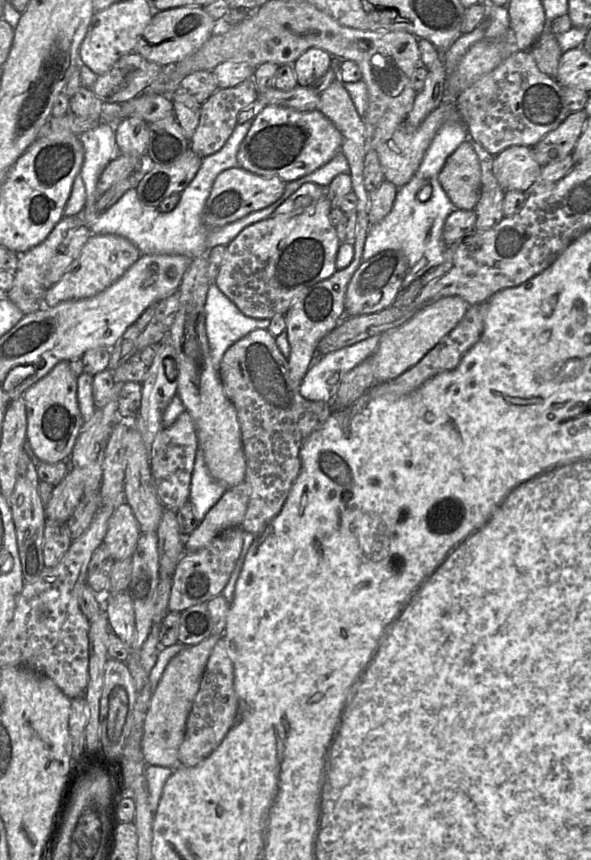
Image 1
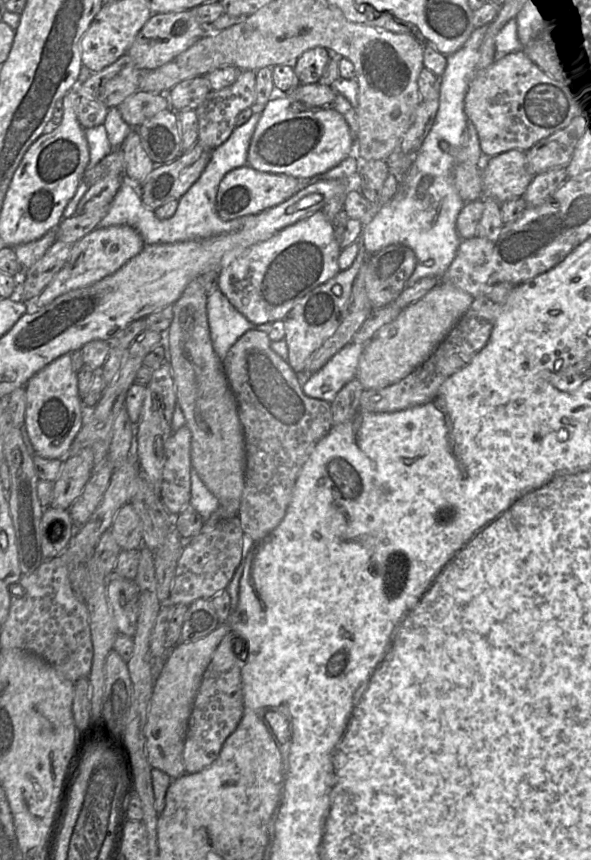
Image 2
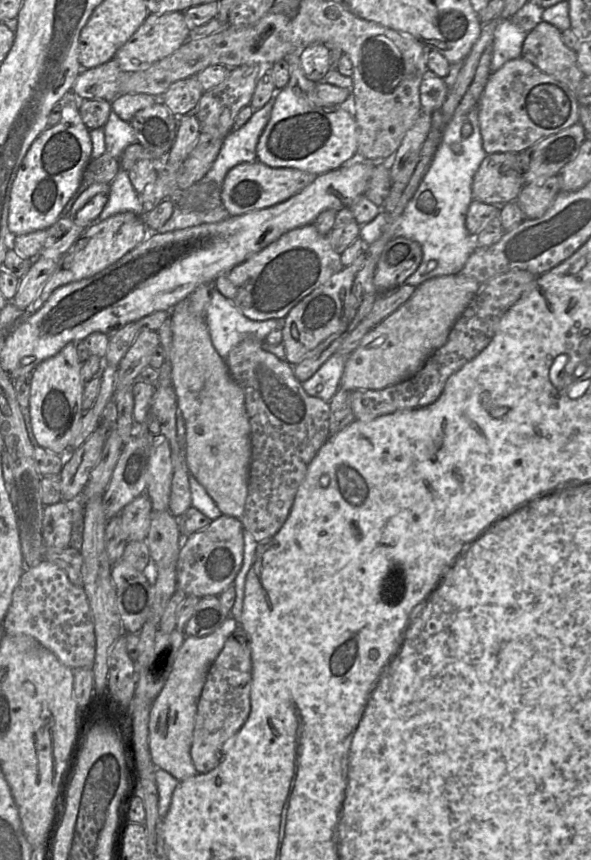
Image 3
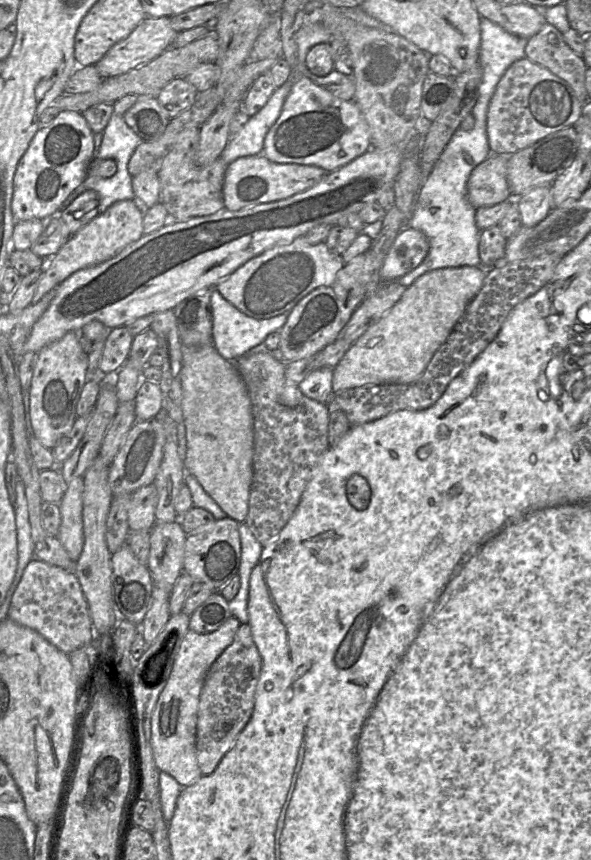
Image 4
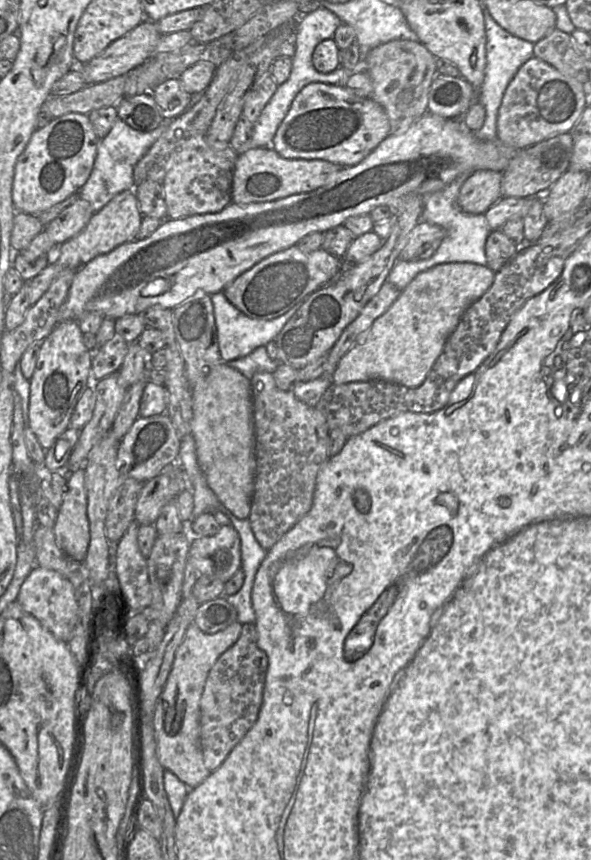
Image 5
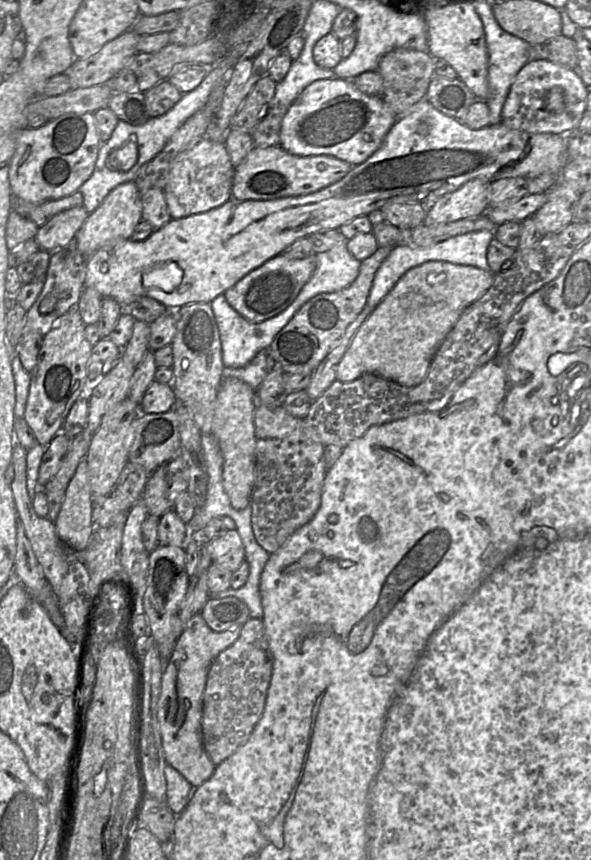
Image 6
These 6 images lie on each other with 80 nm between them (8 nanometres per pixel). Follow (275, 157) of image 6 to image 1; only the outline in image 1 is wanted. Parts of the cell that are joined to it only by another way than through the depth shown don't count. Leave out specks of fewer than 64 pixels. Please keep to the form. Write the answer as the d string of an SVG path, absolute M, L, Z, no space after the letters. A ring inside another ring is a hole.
M239 166L220 173L206 201L202 220L209 229L219 228L235 222L253 212L275 203L283 194L286 182L277 176L263 177Z

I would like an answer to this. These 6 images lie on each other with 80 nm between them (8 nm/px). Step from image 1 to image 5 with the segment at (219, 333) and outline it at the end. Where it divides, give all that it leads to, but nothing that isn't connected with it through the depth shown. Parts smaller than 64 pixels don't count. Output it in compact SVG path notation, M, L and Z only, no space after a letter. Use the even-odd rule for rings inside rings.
M223 292L211 295L214 308L215 322L221 359L224 362L242 358L260 346L275 340L284 325L295 314L301 303L296 304L283 315L271 320L257 320L245 315L236 308L225 296Z

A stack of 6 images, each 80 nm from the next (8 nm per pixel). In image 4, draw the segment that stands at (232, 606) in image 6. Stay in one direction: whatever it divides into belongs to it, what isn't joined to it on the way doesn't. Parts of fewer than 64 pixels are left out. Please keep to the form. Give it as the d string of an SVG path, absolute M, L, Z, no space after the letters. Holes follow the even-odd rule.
M214 592L190 616L189 630L199 634L211 633L220 628L231 616L229 603L220 592Z

